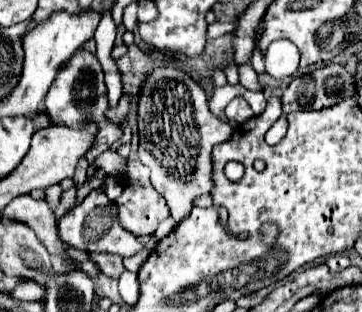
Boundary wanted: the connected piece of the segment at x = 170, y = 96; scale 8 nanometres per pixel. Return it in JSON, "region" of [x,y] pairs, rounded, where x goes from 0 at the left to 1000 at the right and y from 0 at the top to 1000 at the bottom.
{"region":[[[428,218],[401,256],[384,314],[384,513],[417,545],[417,583],[450,622],[472,699],[494,718],[533,667],[539,635],[583,622],[583,481],[638,442],[644,404],[583,365],[561,282],[489,218]]]}

